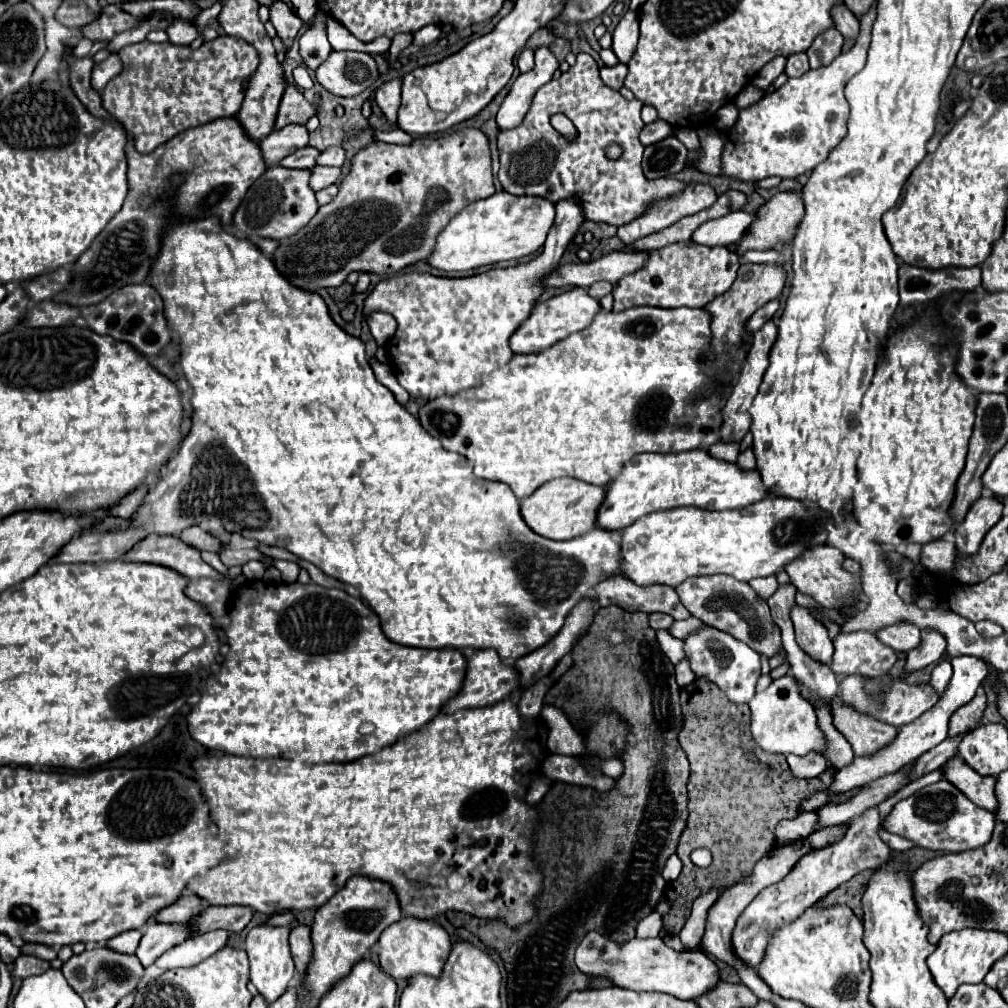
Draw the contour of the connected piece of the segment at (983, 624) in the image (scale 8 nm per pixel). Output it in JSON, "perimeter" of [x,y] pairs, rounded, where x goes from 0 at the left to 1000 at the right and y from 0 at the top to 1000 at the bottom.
{"perimeter":[[[973,615],[973,617],[967,617],[967,623],[973,627],[973,631],[977,633],[985,633],[985,631],[993,631],[995,629],[995,623],[989,621],[987,617],[981,617],[981,615]]]}

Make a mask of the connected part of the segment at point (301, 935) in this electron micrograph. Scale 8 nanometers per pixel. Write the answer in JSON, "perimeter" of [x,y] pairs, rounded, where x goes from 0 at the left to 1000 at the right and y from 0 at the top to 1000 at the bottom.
{"perimeter":[[[295,917],[289,921],[289,927],[287,927],[287,938],[289,938],[289,948],[291,948],[291,954],[293,954],[293,960],[297,964],[297,968],[301,968],[303,960],[305,960],[305,954],[307,954],[307,948],[309,948],[309,940],[307,940],[307,919],[303,917]]]}

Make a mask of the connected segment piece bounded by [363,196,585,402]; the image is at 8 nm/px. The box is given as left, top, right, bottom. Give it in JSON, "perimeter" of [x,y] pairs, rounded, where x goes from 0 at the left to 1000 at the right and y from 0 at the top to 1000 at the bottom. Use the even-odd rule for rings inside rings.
{"perimeter":[[[564,194],[553,200],[553,216],[541,238],[539,250],[523,262],[487,266],[463,276],[396,270],[380,276],[366,290],[360,302],[360,313],[366,315],[370,310],[384,310],[394,317],[394,327],[384,337],[384,351],[394,379],[408,395],[426,399],[434,393],[451,393],[457,387],[471,385],[481,373],[509,355],[505,335],[529,310],[541,288],[539,280],[555,264],[561,246],[578,220],[576,198]]]}

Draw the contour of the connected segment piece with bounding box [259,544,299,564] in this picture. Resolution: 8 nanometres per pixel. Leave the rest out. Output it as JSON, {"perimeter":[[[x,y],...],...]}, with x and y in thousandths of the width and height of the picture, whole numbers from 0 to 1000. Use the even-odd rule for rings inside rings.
{"perimeter":[[[259,540],[259,542],[257,542],[257,546],[261,548],[261,550],[272,555],[287,556],[290,558],[295,558],[295,560],[297,560],[297,554],[281,543],[265,542]]]}

